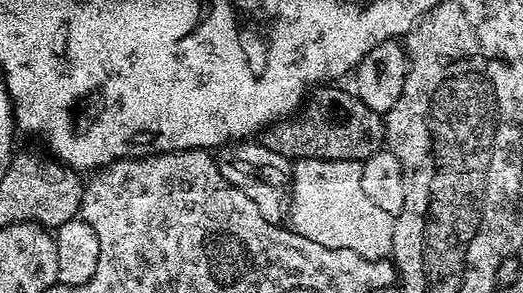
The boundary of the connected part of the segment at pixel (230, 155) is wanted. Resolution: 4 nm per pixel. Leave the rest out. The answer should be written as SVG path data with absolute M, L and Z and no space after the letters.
M241 139L235 143L219 146L215 154L218 171L233 185L242 191L254 203L258 203L258 211L262 211L262 219L270 219L270 223L281 224L287 218L292 207L292 167L293 162L270 151L259 144L256 139Z

